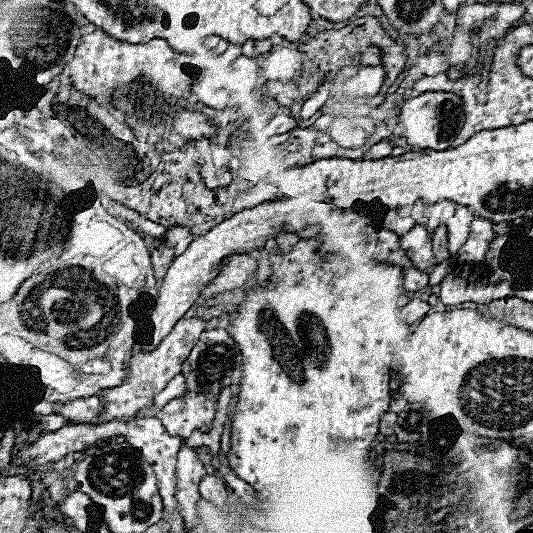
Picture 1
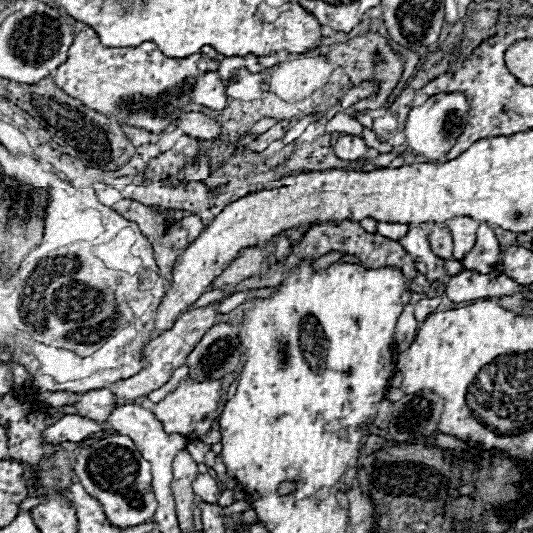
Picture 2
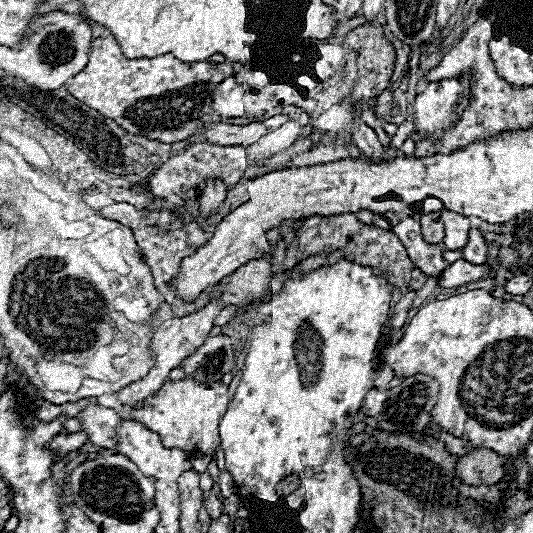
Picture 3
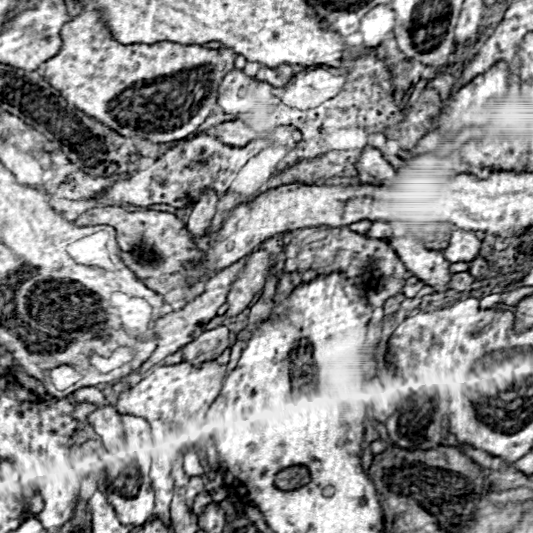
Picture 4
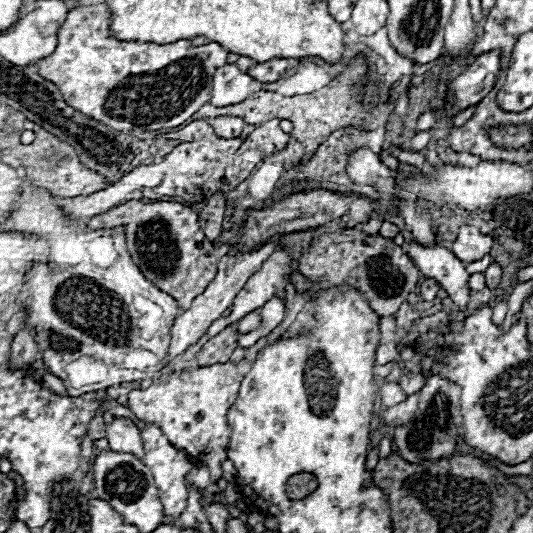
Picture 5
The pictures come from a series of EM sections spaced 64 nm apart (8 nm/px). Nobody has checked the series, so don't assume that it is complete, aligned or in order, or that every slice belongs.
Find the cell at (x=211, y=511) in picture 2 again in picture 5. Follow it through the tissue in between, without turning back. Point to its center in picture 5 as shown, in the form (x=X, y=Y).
(x=237, y=532)

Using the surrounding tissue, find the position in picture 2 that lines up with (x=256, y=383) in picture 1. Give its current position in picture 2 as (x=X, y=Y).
(x=253, y=378)

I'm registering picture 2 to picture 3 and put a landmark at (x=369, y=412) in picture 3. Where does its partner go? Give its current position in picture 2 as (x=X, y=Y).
(x=382, y=423)

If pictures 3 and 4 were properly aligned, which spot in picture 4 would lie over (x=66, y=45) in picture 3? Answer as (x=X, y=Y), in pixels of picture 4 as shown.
(x=42, y=29)

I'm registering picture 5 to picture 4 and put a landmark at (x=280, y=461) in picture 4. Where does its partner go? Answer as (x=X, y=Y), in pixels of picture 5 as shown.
(x=289, y=471)

